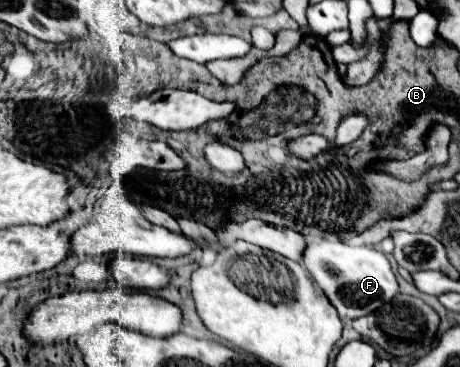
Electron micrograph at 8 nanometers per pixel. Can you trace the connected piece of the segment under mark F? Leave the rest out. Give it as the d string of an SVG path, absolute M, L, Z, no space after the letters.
M360 234L353 236L351 244L340 239L316 239L308 243L302 259L302 265L310 271L310 277L322 287L342 319L358 319L374 313L384 303L390 303L390 299L394 299L400 289L392 273L390 261L381 252L382 241L376 245L364 245L360 241Z

